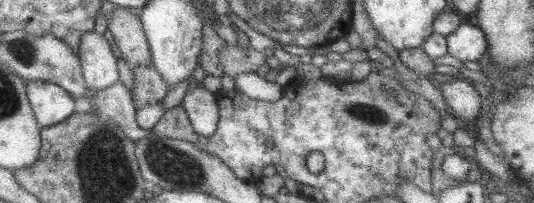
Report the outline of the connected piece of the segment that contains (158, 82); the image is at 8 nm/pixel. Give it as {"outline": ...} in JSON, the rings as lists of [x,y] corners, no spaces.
{"outline":[[[154,64],[148,66],[134,65],[132,69],[132,98],[136,108],[146,104],[156,104],[168,91],[166,82],[154,70]]]}

